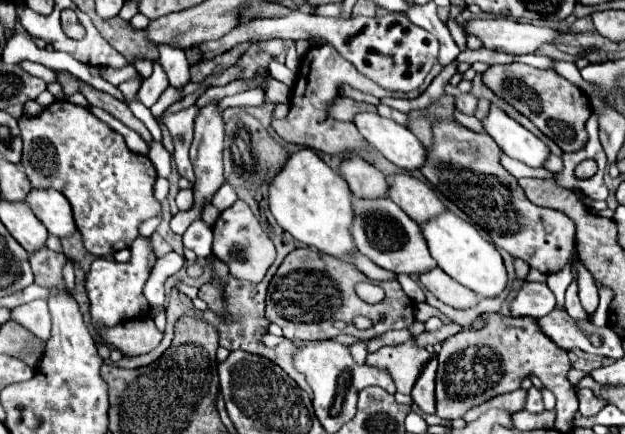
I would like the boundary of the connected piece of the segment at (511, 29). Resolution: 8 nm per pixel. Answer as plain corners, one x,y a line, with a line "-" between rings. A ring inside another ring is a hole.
473,18
463,22
463,32
477,36
483,42
483,48
511,54
535,52
541,44
559,36
553,28
521,24
509,18

